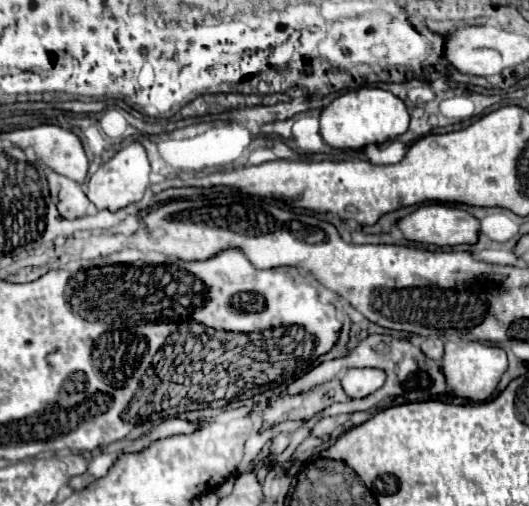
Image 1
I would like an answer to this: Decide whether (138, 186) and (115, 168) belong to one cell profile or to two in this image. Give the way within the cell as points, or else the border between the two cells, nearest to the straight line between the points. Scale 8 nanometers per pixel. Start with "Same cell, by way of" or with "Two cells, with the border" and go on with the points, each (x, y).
Same cell, by way of (129, 175)

